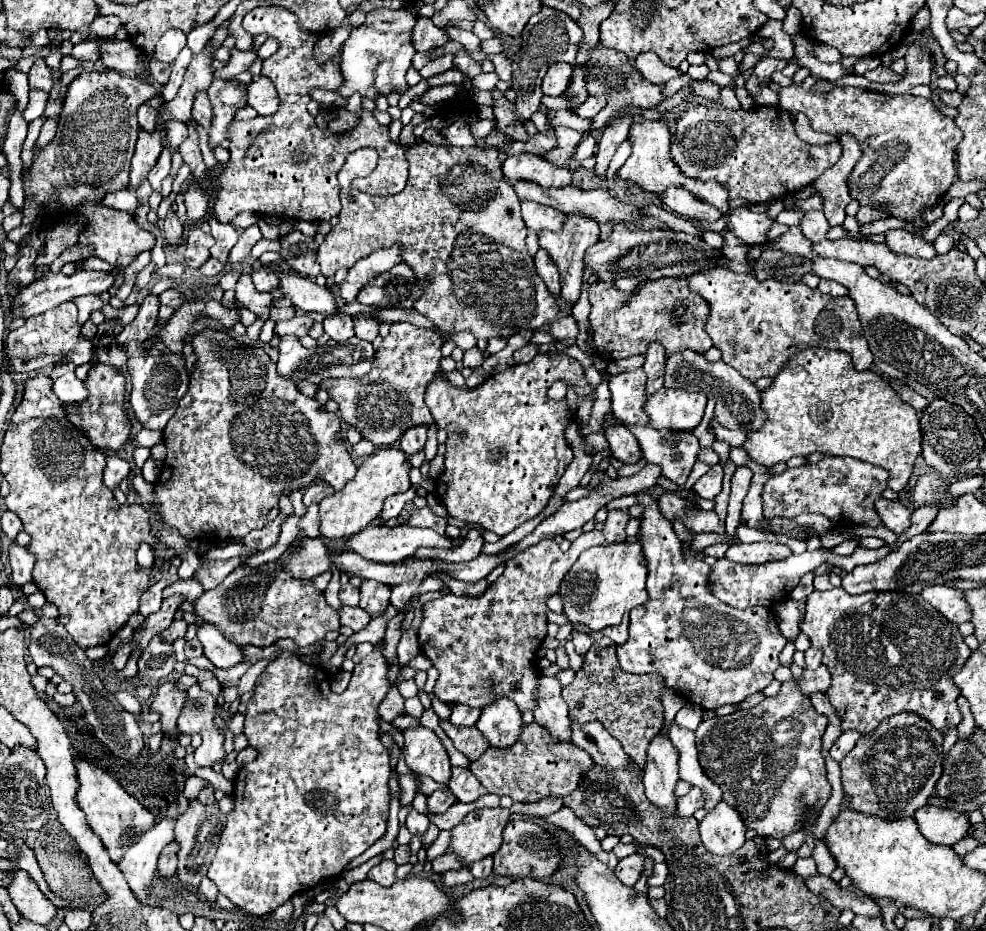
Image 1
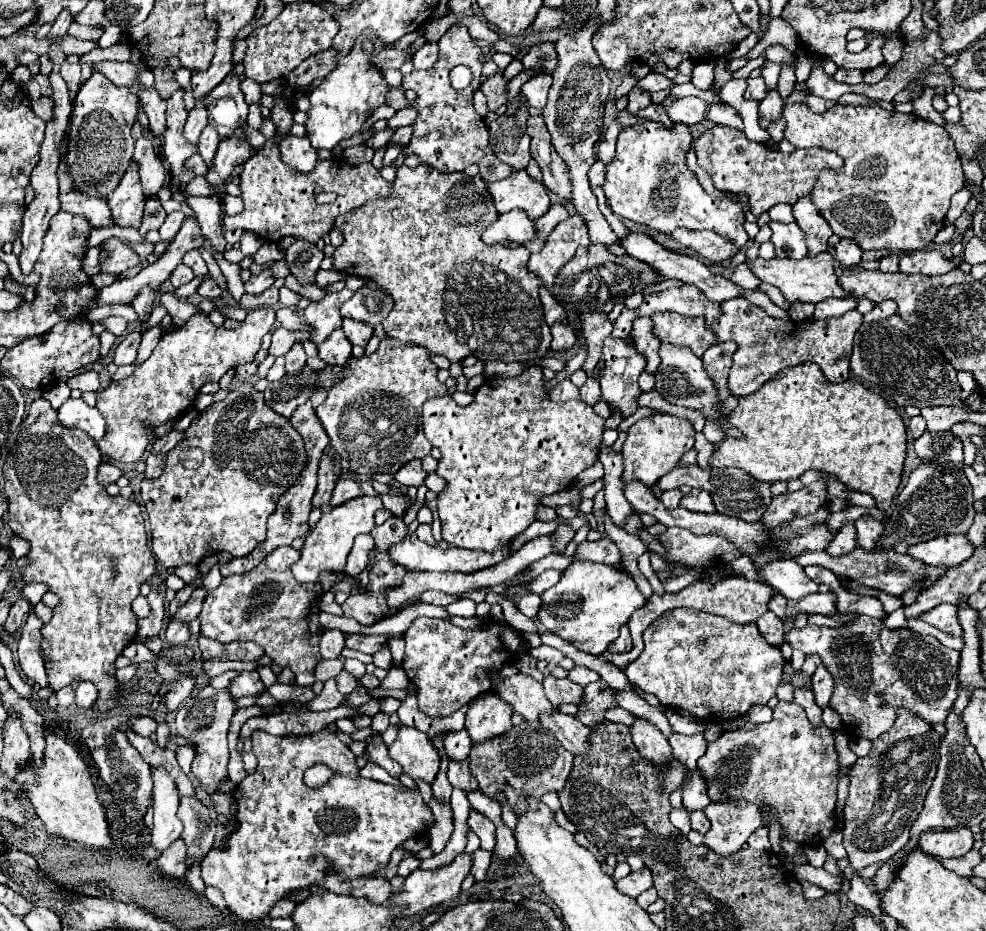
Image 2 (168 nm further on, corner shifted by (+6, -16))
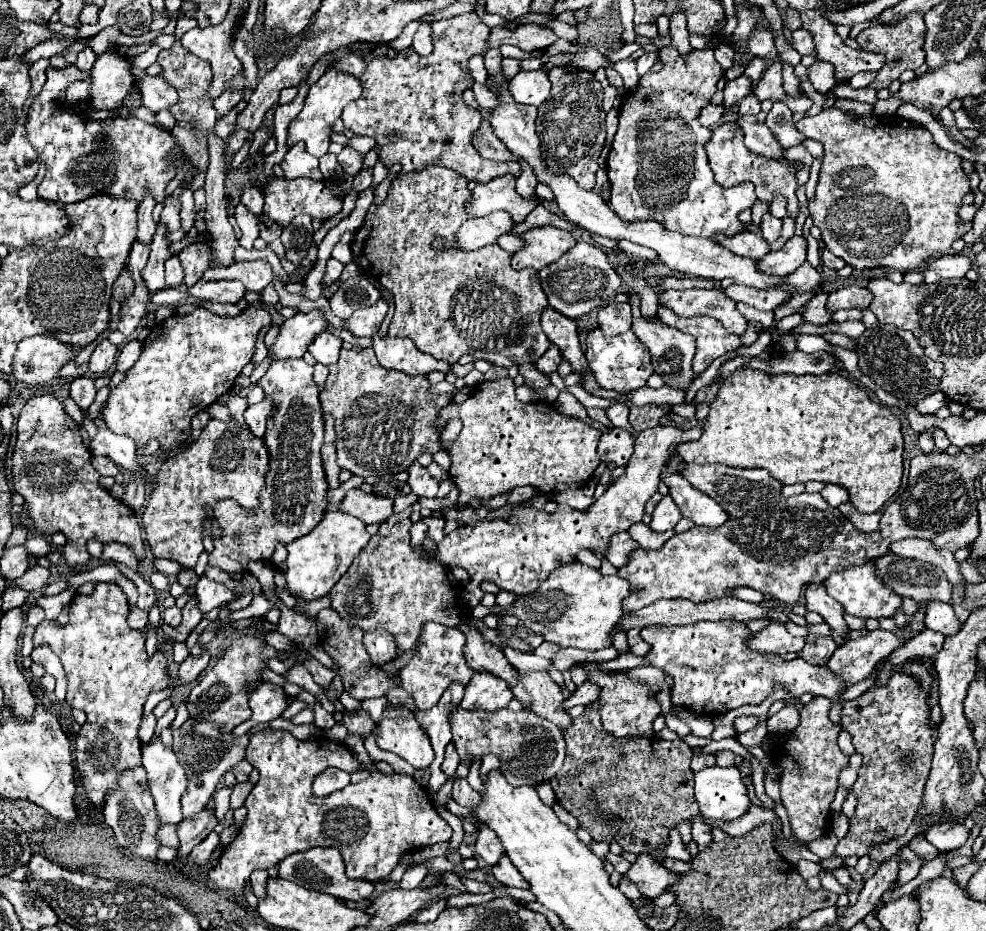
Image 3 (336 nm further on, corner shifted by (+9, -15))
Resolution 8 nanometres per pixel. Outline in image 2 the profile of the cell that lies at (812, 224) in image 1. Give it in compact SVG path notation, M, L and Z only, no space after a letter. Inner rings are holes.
M771 220L769 228L773 232L771 242L775 244L775 256L785 256L785 258L793 258L793 260L801 260L807 254L807 246L803 240L803 232L801 228L797 228L797 224L781 224Z

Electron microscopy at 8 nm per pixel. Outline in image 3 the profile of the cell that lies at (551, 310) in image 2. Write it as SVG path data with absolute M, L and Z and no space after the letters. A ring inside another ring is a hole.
M546 307L540 317L540 323L542 323L546 337L552 343L556 343L560 347L564 359L568 359L572 363L572 371L582 373L582 369L586 369L586 359L584 359L584 351L580 349L576 321L558 313L552 307Z

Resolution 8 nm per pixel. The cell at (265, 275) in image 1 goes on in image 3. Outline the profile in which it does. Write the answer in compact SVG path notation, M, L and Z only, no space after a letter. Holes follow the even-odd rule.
M236 261L230 267L210 267L202 279L238 279L248 291L262 291L272 281L268 261Z

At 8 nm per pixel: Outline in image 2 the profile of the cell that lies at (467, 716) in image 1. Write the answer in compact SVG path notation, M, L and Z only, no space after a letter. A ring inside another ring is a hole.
M463 728L459 732L449 732L449 736L445 738L445 750L451 760L465 760L471 750L471 740L467 730Z

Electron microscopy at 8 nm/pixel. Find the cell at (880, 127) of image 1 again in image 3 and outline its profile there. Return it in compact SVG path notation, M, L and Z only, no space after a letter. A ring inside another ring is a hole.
M832 107L800 119L796 129L804 137L822 141L824 145L820 179L814 199L808 201L808 211L814 225L822 231L826 247L850 267L886 267L902 273L922 269L928 259L944 255L952 241L960 239L970 229L970 225L960 225L956 215L962 197L970 191L968 177L962 173L962 157L940 149L926 127L898 115L850 119L846 111Z

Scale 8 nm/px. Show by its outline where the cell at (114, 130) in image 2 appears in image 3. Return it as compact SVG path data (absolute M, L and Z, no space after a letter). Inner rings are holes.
M110 51L96 59L90 71L90 109L108 111L114 115L120 107L124 107L126 97L134 85L132 65L122 55Z

